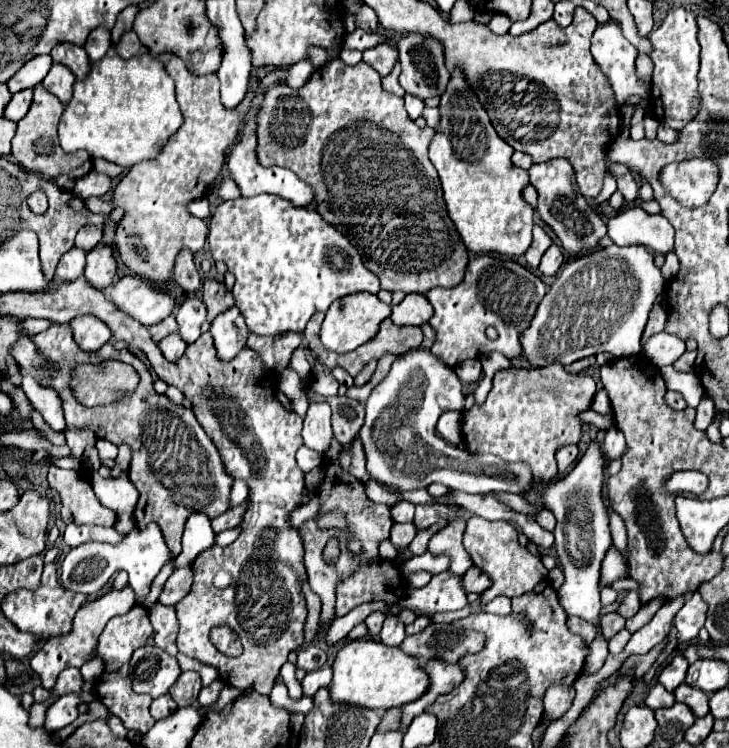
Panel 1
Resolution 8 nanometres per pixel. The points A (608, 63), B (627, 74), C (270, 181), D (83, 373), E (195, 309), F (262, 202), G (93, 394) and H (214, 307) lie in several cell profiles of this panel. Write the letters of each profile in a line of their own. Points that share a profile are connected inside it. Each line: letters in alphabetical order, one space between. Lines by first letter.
A B
C
D G
E
F
H

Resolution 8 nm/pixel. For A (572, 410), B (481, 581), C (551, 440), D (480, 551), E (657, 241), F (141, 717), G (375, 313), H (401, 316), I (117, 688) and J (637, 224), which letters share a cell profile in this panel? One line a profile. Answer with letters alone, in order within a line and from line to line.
A C
B
D
E J
F I
G
H

